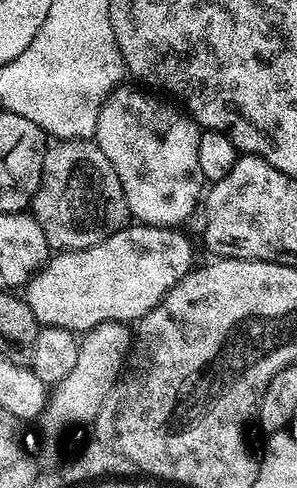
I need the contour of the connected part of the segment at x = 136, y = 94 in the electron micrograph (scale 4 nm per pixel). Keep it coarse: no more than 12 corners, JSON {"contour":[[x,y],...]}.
{"contour":[[122,84],[95,144],[140,224],[184,226],[202,130]]}

